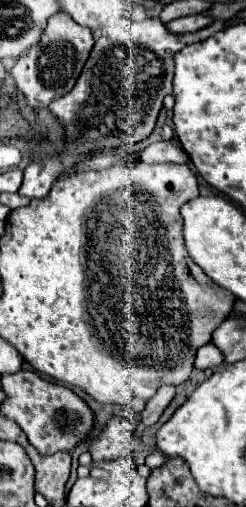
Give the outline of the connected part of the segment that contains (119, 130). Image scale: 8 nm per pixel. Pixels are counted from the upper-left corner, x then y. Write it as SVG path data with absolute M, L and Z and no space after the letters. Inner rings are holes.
M146 18L140 22L140 30L144 32L144 42L140 46L128 46L110 38L108 34L100 34L76 86L48 106L66 128L66 152L60 158L42 162L40 166L38 162L30 164L24 170L24 182L18 194L24 194L28 198L44 198L56 178L66 168L84 160L88 152L100 148L124 148L128 144L132 146L144 140L154 130L164 96L172 94L174 54L180 52L186 44L206 40L226 26L228 22L214 20L210 26L198 32L172 34L168 32L166 24L160 22L160 18Z

